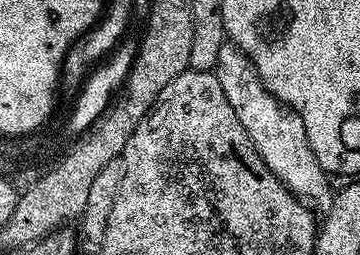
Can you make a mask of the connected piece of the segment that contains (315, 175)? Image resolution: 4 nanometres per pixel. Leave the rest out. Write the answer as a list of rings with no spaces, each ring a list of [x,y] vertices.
[[[224,47],[212,71],[220,79],[224,95],[228,95],[228,103],[236,111],[240,127],[244,127],[248,139],[254,144],[267,167],[299,201],[307,204],[315,214],[325,215],[332,207],[335,195],[335,190],[330,189],[332,177],[320,167],[308,143],[304,123],[297,113],[287,109],[268,92],[266,84],[258,78],[258,72],[250,64],[249,57],[245,57],[239,49]]]

